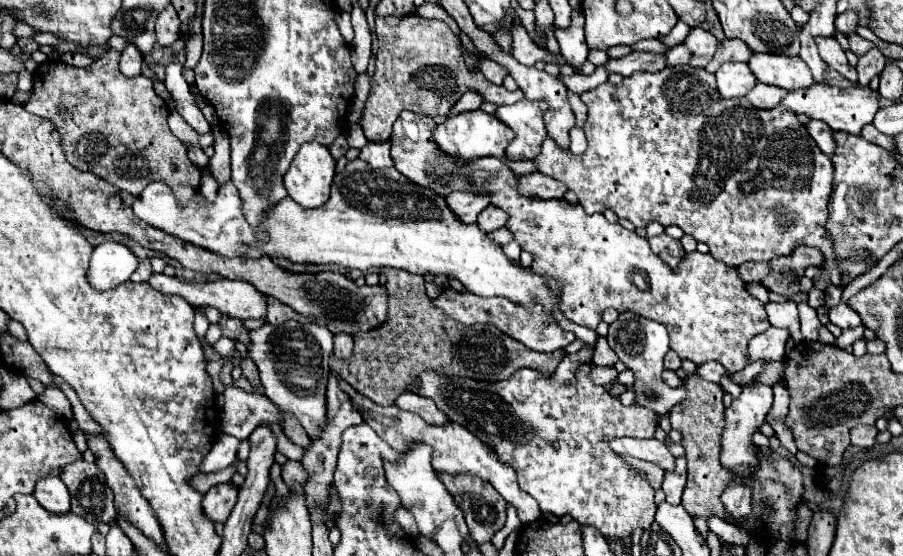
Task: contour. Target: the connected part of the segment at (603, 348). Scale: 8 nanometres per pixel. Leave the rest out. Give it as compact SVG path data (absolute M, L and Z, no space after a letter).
M599 337L597 345L595 345L595 355L593 355L593 363L597 367L613 367L617 363L617 355L613 353L613 349L607 345L605 337Z

